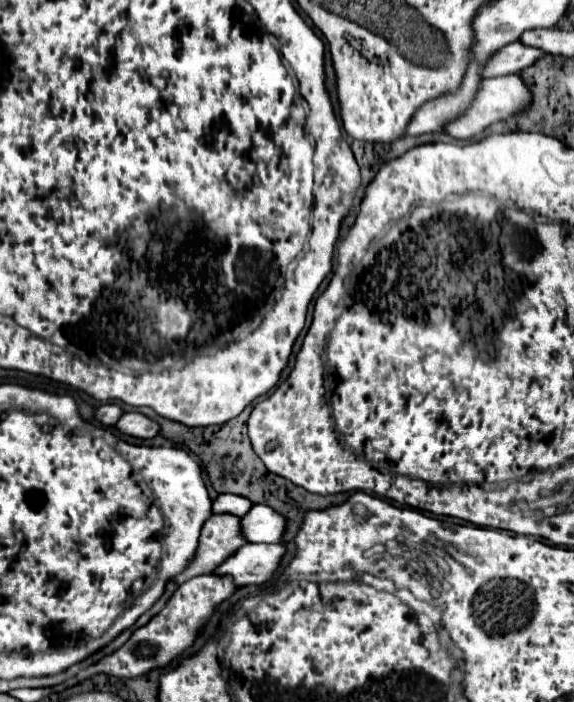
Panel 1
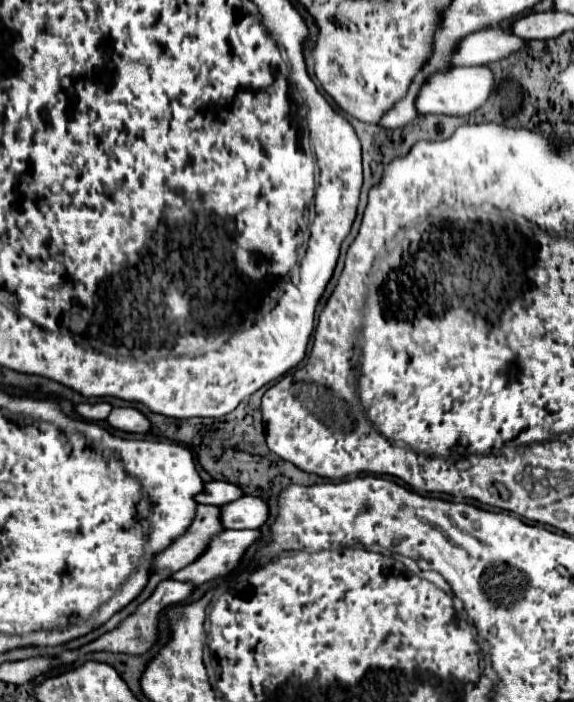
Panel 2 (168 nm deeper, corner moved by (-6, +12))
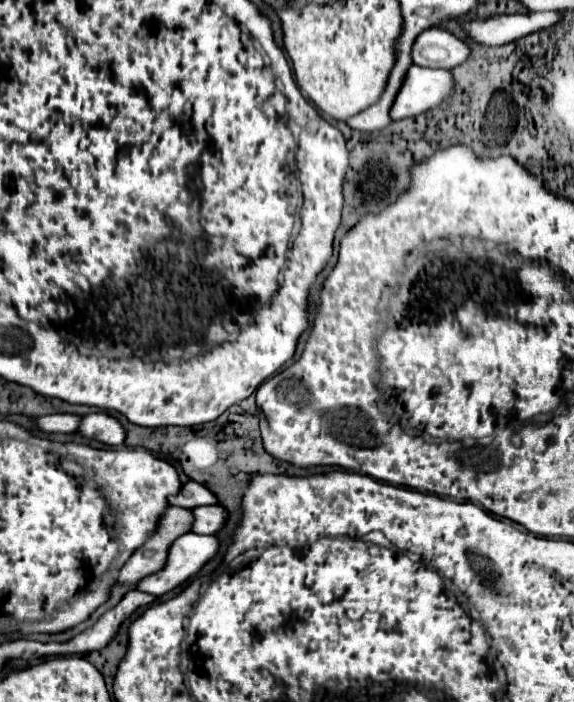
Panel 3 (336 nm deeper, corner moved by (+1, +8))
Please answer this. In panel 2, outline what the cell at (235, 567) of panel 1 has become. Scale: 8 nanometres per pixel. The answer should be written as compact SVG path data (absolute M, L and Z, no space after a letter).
M223 530L219 536L215 536L215 540L209 544L207 552L199 560L175 572L173 578L193 584L225 578L239 566L245 550L259 538L259 530Z

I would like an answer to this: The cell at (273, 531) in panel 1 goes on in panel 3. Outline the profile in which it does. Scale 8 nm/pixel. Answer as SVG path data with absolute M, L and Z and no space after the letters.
M218 504L192 508L192 516L194 520L192 520L190 532L194 534L216 534L224 526L224 520L226 520L226 512Z

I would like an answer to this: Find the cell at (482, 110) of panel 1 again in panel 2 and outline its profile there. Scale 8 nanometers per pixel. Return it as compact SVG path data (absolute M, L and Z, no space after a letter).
M487 66L471 68L451 68L447 72L437 72L427 80L417 96L419 114L445 114L445 116L467 116L479 110L491 96L495 88L493 72Z

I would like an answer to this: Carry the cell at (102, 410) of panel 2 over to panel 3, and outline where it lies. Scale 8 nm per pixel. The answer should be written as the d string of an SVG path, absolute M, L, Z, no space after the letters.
M50 414L36 418L34 426L46 434L70 434L78 428L80 420L82 418L74 414Z

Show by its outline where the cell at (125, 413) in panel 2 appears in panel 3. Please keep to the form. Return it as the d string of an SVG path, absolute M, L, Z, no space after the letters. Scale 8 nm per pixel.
M106 414L84 416L80 420L80 426L76 432L88 440L96 440L96 442L102 442L108 446L120 446L126 438L126 432L120 426L120 422Z

